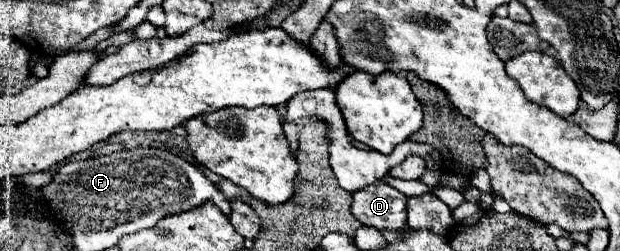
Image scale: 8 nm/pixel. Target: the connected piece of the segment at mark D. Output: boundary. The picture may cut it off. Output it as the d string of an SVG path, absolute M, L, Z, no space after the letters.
M376 181L362 191L356 191L352 197L352 215L362 225L396 233L407 229L408 198L384 181Z

